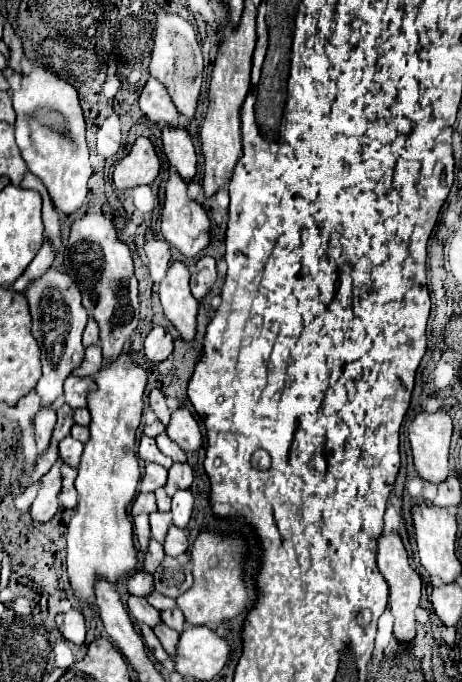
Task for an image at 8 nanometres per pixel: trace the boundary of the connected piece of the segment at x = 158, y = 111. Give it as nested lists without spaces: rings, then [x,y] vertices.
[[[150,77],[146,81],[146,85],[140,91],[140,99],[138,105],[142,109],[142,113],[158,125],[178,125],[178,111],[166,91],[166,87],[156,81],[154,77]]]

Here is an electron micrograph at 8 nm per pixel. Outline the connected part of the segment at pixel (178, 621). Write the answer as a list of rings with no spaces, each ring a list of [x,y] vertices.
[[[178,607],[174,609],[166,609],[166,611],[160,611],[162,615],[162,621],[166,625],[170,625],[172,629],[176,629],[178,633],[182,633],[182,625],[184,625],[184,617],[182,617],[182,611]]]

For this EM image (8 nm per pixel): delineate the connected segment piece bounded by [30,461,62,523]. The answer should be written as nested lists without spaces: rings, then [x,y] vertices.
[[[62,461],[54,463],[52,469],[40,479],[38,495],[30,507],[30,517],[36,523],[46,523],[58,511],[58,489],[60,489],[60,465]]]

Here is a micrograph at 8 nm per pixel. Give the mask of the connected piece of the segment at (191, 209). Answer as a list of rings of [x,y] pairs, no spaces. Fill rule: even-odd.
[[[170,167],[170,177],[166,181],[166,191],[164,191],[164,205],[162,205],[162,213],[160,213],[160,225],[162,225],[162,235],[164,239],[174,245],[176,249],[180,249],[180,253],[188,259],[196,259],[200,257],[200,253],[210,245],[212,235],[210,235],[210,219],[206,215],[206,211],[188,197],[186,193],[186,183],[182,181],[182,177],[176,173],[174,167]]]

